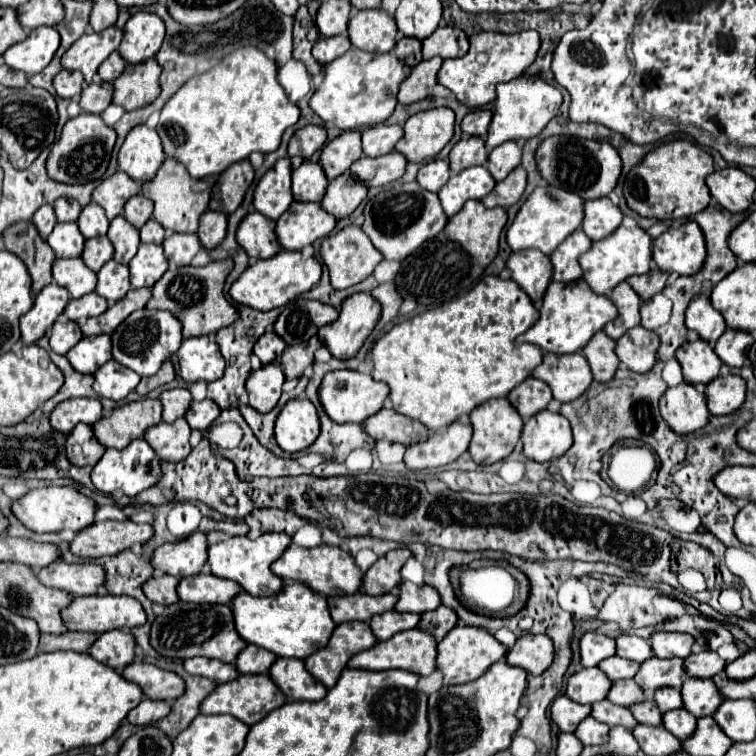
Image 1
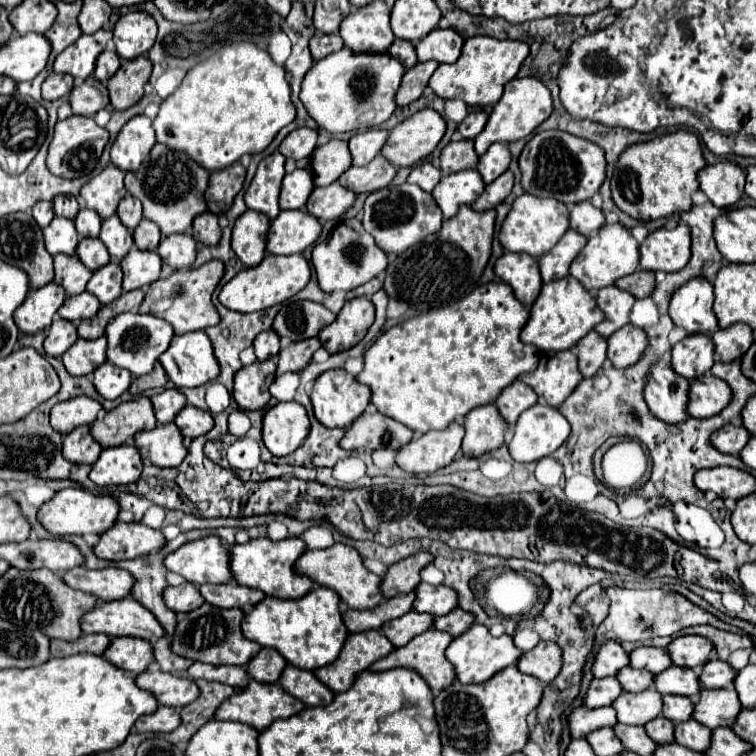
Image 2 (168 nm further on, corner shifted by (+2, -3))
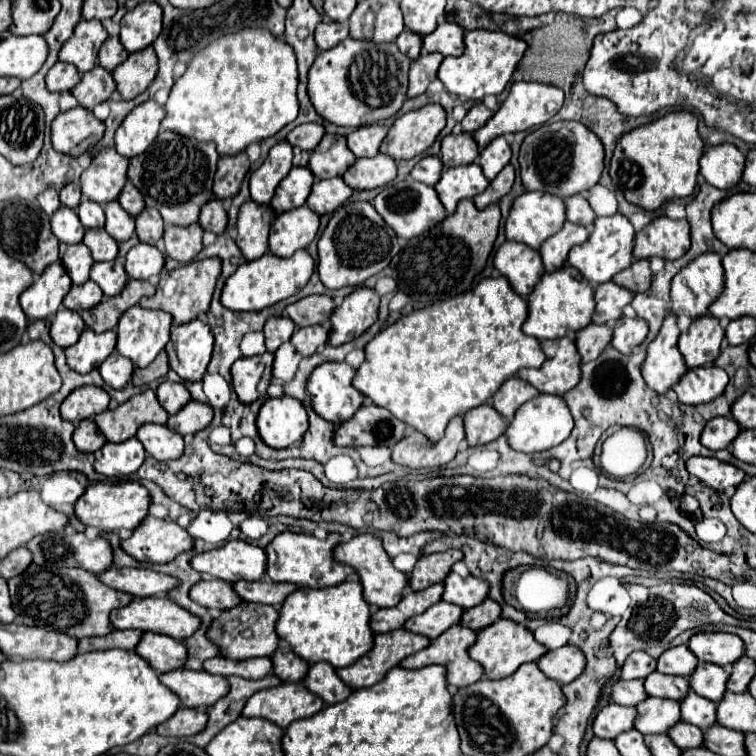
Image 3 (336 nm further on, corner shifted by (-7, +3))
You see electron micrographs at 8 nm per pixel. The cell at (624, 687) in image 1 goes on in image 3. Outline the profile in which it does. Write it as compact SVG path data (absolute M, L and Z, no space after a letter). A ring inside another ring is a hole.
M647 697L645 701L637 703L635 729L641 733L667 733L679 719L679 701Z

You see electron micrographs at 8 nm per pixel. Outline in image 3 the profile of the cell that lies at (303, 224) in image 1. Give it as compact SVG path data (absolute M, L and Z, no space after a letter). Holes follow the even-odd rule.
M307 205L277 215L269 233L269 251L277 257L289 257L317 237L319 215Z

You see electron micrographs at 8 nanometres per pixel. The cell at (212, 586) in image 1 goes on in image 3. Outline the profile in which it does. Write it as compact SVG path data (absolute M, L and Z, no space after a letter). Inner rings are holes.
M237 581L233 583L235 593L243 601L253 601L253 603L263 603L263 605L273 605L279 607L283 599L293 591L291 583L275 583L275 581Z

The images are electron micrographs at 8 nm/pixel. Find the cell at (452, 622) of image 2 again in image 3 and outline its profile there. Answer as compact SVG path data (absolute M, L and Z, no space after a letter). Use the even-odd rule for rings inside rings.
M485 599L483 603L471 607L471 609L465 609L463 615L461 615L461 625L473 629L473 631L479 631L483 627L487 627L489 623L497 621L501 615L501 607L491 601L491 599Z

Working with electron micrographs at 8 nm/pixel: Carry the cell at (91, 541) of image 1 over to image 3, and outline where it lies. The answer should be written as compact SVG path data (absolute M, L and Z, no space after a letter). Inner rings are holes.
M147 515L129 539L121 541L121 549L141 563L167 563L181 551L191 549L191 535L175 521L155 519Z

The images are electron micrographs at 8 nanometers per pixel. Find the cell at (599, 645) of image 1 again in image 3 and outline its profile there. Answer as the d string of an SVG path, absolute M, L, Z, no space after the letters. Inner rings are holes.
M633 651L621 665L621 679L645 679L655 671L655 659L645 651Z

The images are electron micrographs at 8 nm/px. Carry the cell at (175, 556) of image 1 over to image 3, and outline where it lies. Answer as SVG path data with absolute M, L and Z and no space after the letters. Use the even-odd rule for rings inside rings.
M241 539L191 557L191 567L223 581L257 581L265 575L265 551Z

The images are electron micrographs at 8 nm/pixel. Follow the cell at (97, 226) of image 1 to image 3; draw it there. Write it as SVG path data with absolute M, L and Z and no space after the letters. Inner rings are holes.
M83 199L81 205L77 207L77 215L79 215L83 227L87 227L87 229L103 227L103 225L105 225L105 211L103 211L103 205L99 205L99 203L95 203L95 201Z

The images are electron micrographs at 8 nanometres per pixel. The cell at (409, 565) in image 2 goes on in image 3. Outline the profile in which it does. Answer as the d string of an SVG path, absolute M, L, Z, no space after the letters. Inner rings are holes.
M449 549L449 551L443 551L443 553L431 553L431 555L423 555L417 565L413 567L413 571L409 573L409 587L413 591L419 591L419 589L427 589L429 585L433 583L441 583L451 565L455 561L461 559L461 551L459 549Z

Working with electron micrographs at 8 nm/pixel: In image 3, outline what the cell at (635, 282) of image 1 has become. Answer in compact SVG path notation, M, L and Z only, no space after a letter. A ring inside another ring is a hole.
M639 259L631 267L627 267L627 271L621 271L619 275L615 275L613 281L633 293L641 293L651 287L651 279L653 279L653 273L649 269L649 261Z

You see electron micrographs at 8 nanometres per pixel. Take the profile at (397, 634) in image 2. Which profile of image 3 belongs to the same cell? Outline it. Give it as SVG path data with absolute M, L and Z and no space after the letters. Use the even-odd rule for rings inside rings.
M435 603L431 609L423 611L423 615L415 615L411 619L405 621L405 629L417 635L423 635L427 639L435 639L439 637L445 629L449 629L451 625L459 623L463 609L455 607L451 603Z

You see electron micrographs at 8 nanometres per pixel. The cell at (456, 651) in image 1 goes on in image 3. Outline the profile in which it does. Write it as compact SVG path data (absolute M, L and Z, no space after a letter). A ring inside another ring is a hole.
M497 619L485 629L479 629L475 643L469 647L469 657L475 659L483 667L483 677L485 679L501 679L517 671L521 663L527 661L537 661L547 649L533 639L533 633L525 629L519 623L513 623L509 619Z

